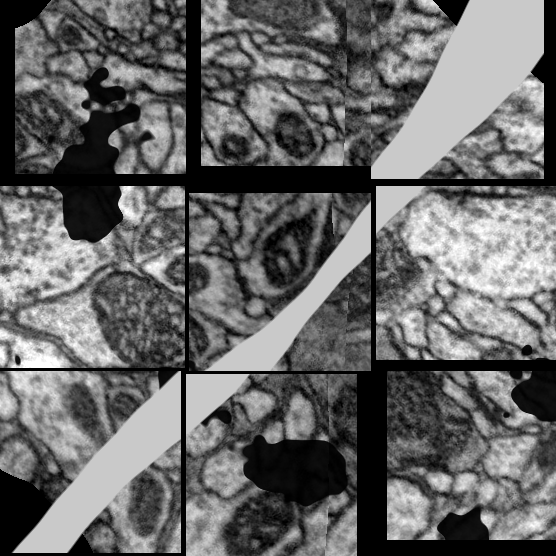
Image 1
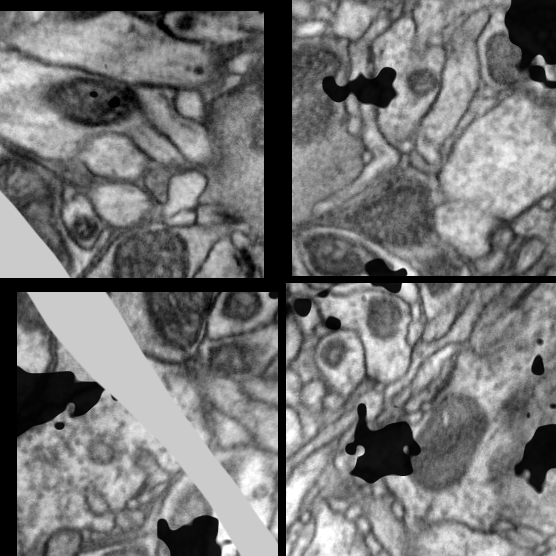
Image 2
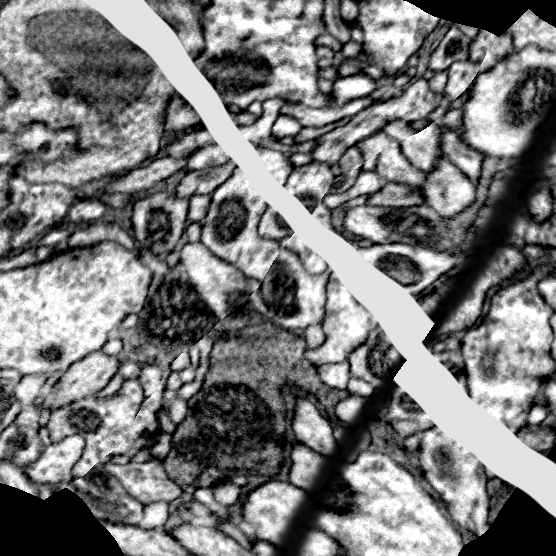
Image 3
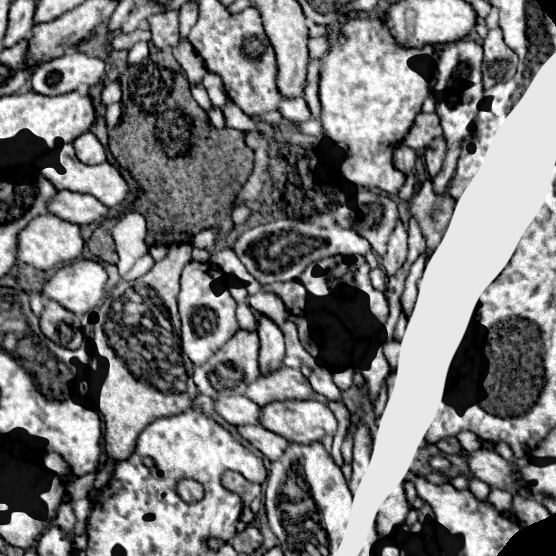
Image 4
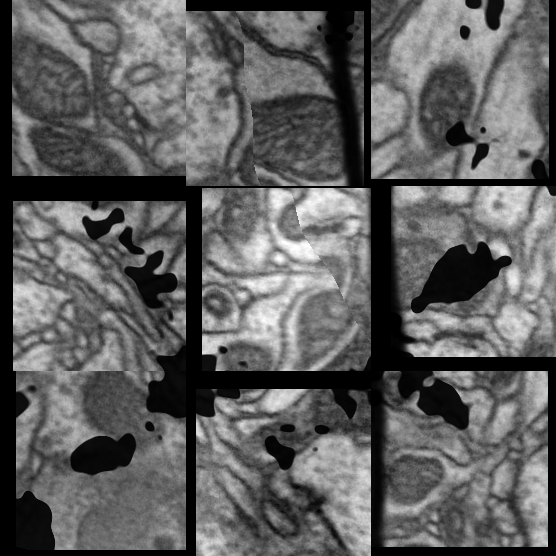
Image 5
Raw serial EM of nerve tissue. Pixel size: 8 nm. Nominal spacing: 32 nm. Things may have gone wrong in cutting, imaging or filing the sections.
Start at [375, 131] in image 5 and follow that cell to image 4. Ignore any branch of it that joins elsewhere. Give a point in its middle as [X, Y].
[49, 241]

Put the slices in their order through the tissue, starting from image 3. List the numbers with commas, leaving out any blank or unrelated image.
3, 1, 5, 2, 4

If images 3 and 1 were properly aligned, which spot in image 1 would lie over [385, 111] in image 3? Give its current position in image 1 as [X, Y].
[144, 74]

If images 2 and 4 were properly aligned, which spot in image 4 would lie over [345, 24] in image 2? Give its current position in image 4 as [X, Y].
[159, 36]

